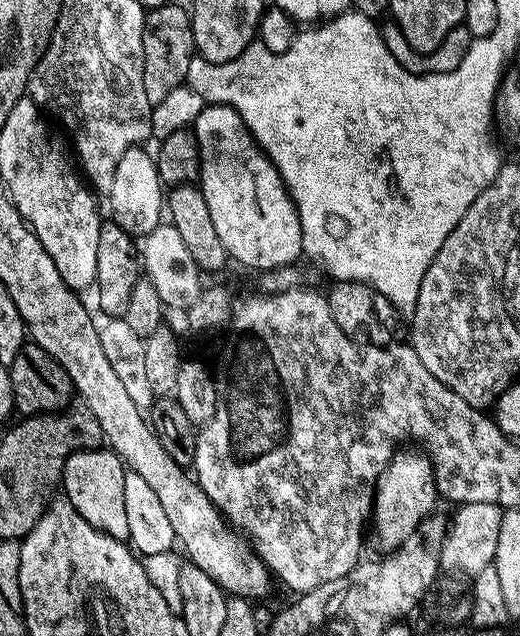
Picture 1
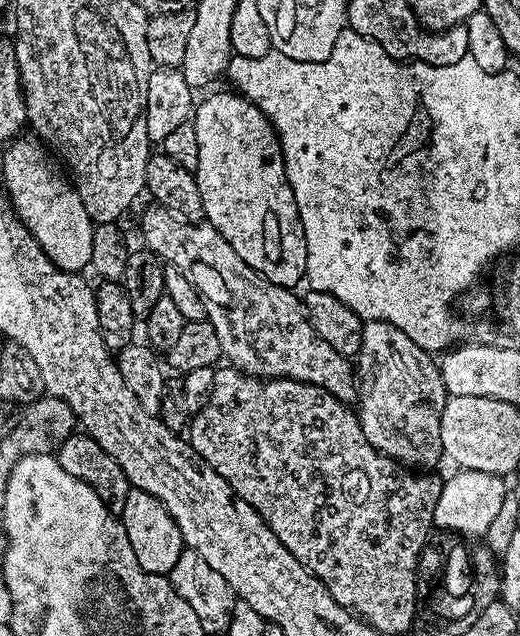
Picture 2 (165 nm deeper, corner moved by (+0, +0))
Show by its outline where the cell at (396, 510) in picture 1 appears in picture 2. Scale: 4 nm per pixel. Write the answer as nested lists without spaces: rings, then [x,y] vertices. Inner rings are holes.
[[[385,320],[365,321],[362,346],[354,358],[357,416],[366,440],[398,464],[432,470],[443,459],[441,414],[447,392],[435,357]]]

